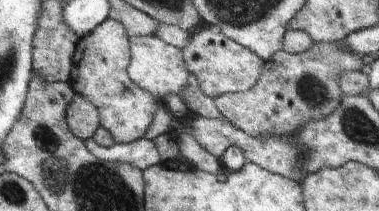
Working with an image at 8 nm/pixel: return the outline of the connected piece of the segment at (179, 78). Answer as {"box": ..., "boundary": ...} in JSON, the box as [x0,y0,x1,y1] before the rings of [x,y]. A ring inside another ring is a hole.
{"box":[127,36,190,106],"boundary":[[[157,36],[129,38],[130,61],[127,67],[129,78],[140,89],[145,90],[159,101],[158,106],[165,106],[164,99],[169,95],[181,98],[187,88],[190,70],[186,67],[182,50],[163,42]]]}

